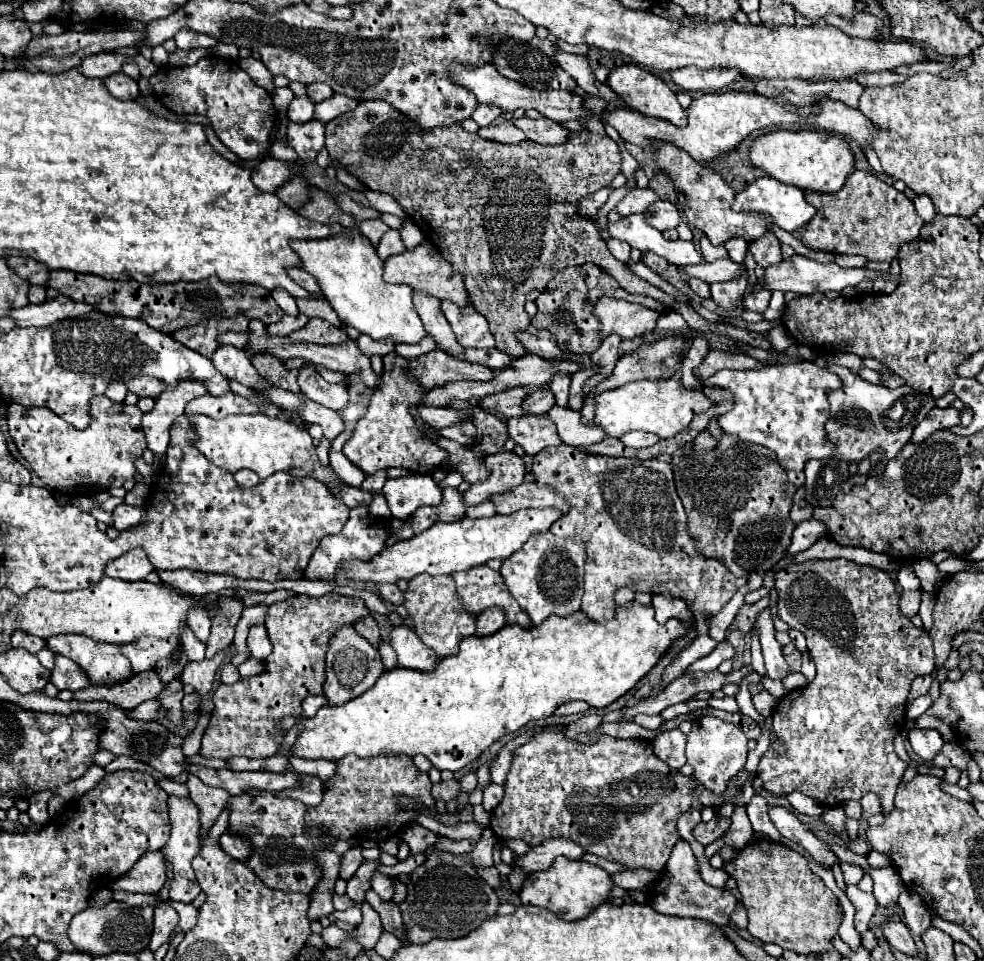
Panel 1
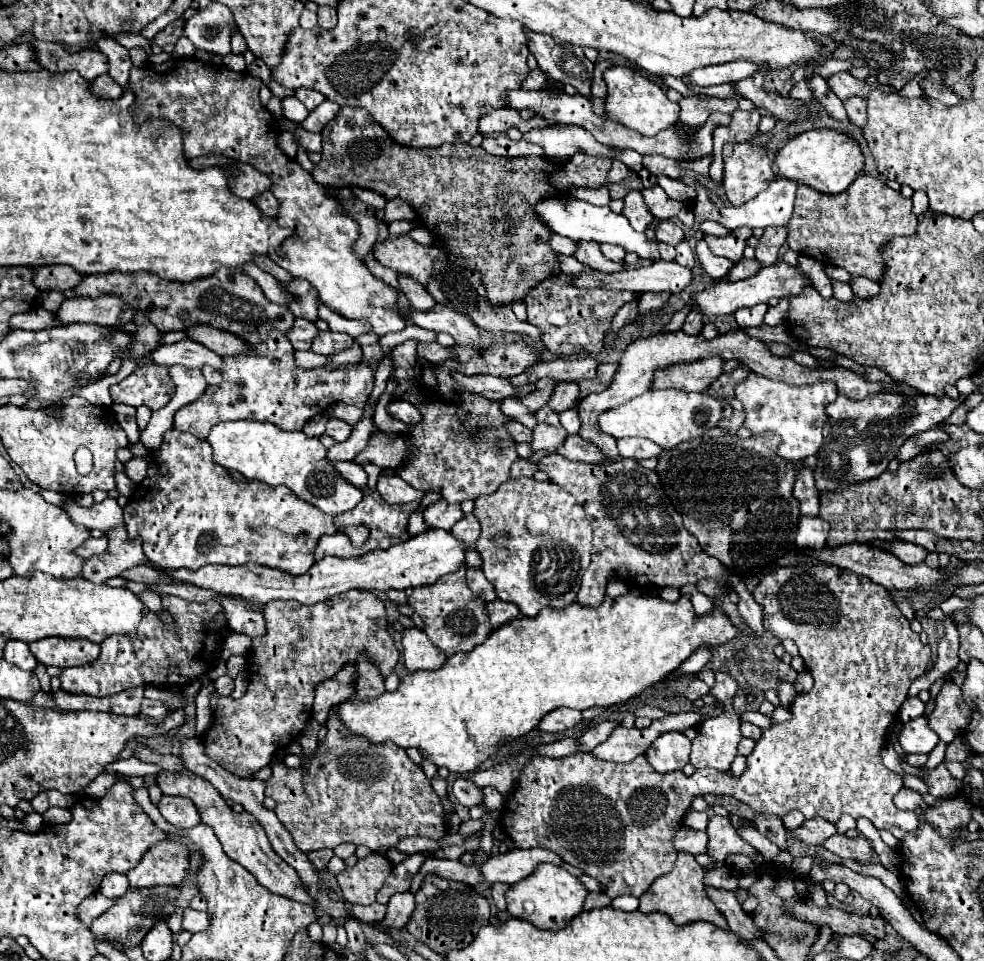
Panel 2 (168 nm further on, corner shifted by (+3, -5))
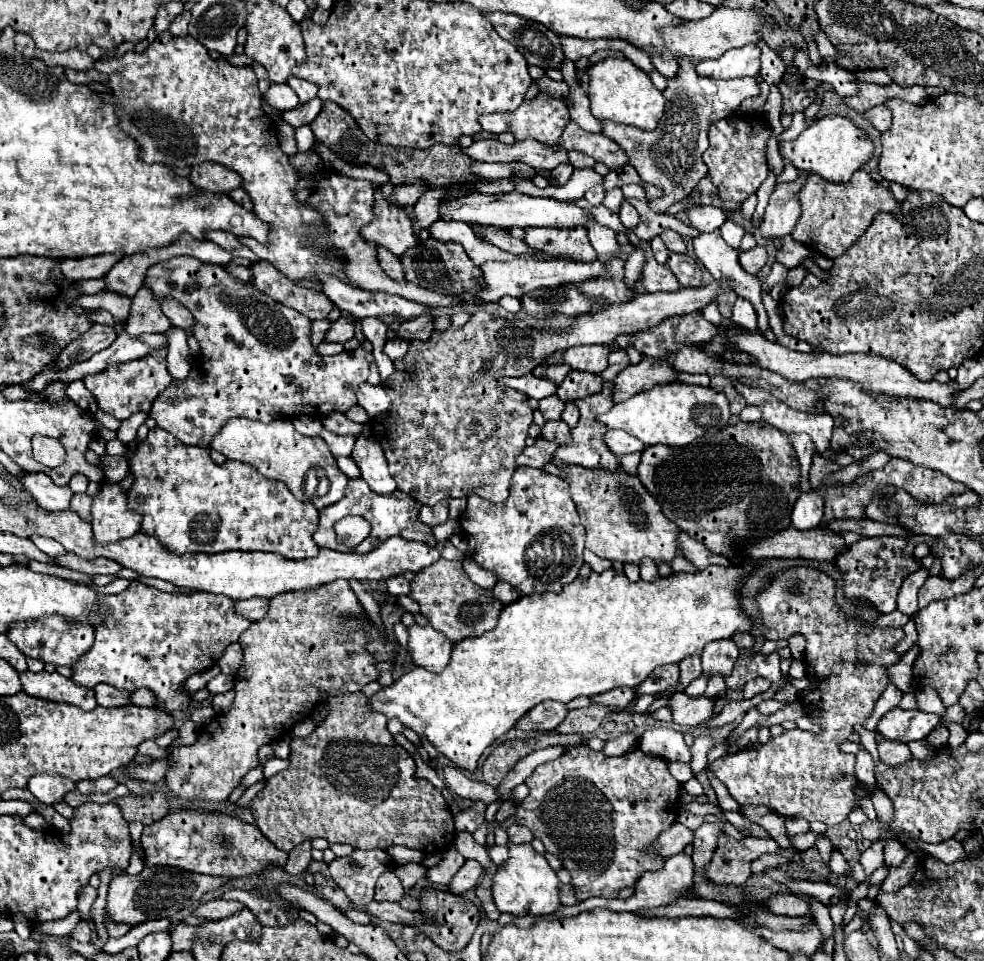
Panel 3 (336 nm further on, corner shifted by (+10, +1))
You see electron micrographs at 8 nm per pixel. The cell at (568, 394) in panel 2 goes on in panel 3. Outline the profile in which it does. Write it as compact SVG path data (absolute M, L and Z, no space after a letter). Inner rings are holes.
M570 371L566 379L558 385L556 397L564 403L574 403L578 399L584 399L588 395L594 395L602 389L602 379L594 373L584 371Z

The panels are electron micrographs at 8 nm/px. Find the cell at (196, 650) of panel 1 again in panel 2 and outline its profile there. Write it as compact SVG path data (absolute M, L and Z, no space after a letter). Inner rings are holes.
M149 591L149 593L139 593L137 597L143 599L143 603L145 603L147 609L151 609L155 613L161 613L161 597L159 595L155 595L155 593Z

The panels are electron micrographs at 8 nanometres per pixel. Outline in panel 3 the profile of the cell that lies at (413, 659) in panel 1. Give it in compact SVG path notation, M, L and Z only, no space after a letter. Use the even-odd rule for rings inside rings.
M412 625L408 629L408 635L408 653L414 665L430 669L434 673L440 673L448 665L454 645L442 633L436 633L436 629L430 625Z

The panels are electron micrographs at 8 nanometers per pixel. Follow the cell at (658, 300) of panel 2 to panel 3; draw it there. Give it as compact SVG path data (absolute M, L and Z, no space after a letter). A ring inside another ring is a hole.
M646 249L646 257L648 259L646 259L646 265L644 265L644 271L642 271L642 281L640 281L644 291L656 293L656 291L676 291L676 289L680 289L680 283L674 277L674 273L666 265L656 263L650 249Z

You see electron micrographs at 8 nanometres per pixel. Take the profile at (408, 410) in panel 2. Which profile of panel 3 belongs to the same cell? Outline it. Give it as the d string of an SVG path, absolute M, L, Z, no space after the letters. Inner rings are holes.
M362 383L358 389L358 405L362 405L370 417L376 417L378 413L390 409L390 399L386 389L382 389L382 385L372 387L368 383Z

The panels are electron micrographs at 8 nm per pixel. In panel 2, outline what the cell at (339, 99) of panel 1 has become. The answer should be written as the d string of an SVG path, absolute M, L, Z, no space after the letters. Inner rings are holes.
M325 99L317 109L313 109L313 111L307 115L307 119L301 123L301 127L305 127L305 131L319 133L319 131L337 115L339 109L341 109L341 107L339 107L337 103Z

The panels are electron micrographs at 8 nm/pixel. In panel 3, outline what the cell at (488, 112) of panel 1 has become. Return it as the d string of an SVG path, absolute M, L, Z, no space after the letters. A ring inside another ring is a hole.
M538 93L532 101L522 103L516 111L488 113L488 115L482 115L482 117L480 117L480 125L482 125L482 129L488 131L488 133L496 133L496 135L498 135L498 133L502 133L502 131L510 131L518 141L536 139L536 141L540 141L540 143L544 143L544 145L556 145L556 143L558 143L566 121L570 121L568 105L566 105L564 101L552 99L552 97L542 95L542 93Z

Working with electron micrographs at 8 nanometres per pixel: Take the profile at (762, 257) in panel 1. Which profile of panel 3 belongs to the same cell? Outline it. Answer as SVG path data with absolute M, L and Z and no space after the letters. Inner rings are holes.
M806 175L798 177L796 181L782 183L774 189L760 225L762 237L776 239L792 233L800 217L800 203L796 199L796 191L802 187L804 181L806 181Z

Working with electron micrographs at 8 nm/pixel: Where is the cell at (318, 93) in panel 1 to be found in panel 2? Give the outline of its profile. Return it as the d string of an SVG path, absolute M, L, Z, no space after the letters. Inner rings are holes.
M297 89L297 91L295 91L295 97L297 97L309 111L315 109L319 103L325 101L325 95L321 95L321 93L315 91L315 89Z

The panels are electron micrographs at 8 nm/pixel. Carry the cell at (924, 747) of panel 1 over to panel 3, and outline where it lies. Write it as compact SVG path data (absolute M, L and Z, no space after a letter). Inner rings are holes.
M892 709L888 711L876 731L890 741L900 741L900 743L910 743L910 741L920 741L926 739L928 733L940 723L940 717L934 713L922 713L918 709L914 711L904 711L904 709Z

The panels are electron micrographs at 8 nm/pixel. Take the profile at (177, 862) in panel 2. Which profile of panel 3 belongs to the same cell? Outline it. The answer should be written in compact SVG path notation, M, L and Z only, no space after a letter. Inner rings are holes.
M174 811L156 821L154 825L144 827L142 833L142 849L144 849L144 865L146 867L176 867L192 873L204 875L220 875L220 877L240 877L262 871L270 863L286 865L288 853L276 849L256 827L230 817L230 815L214 815L214 813L198 813L198 811Z

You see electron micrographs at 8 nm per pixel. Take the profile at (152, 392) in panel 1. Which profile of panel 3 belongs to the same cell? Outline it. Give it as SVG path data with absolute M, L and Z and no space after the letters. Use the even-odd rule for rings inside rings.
M158 349L158 351L152 351L152 353L154 355L108 367L106 371L102 371L98 375L88 375L84 379L84 385L94 395L100 409L112 413L120 421L128 419L136 411L144 411L144 413L150 411L154 399L172 383L172 377L166 369L166 357L160 355L160 353L166 353L166 349Z

